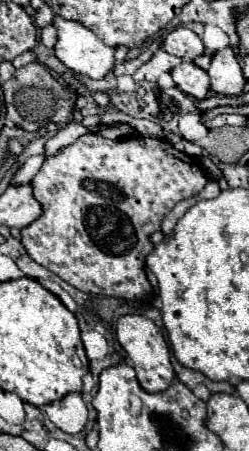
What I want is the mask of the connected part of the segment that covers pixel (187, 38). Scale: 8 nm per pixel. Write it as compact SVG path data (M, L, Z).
M177 27L175 31L171 31L163 41L163 49L171 55L177 55L177 57L189 59L189 61L203 55L203 51L205 51L197 33L193 33L187 27Z

